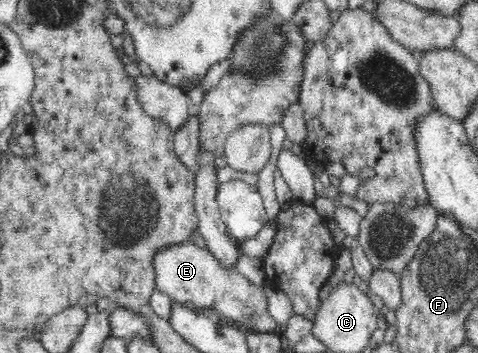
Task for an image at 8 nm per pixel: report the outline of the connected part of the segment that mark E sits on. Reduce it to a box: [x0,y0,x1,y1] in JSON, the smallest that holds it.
[153,240,278,332]

